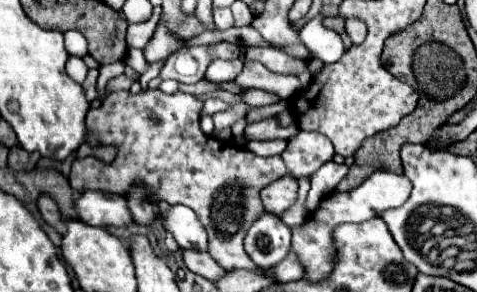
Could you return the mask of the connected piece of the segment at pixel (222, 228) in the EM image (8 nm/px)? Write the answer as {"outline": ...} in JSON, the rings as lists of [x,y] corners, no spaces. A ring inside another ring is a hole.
{"outline":[[[147,89],[139,95],[131,95],[129,91],[109,93],[99,109],[89,109],[87,113],[85,143],[91,147],[115,145],[117,157],[111,163],[103,163],[97,157],[75,159],[69,181],[75,193],[95,189],[117,195],[123,195],[135,181],[141,181],[149,189],[151,201],[181,203],[197,213],[209,235],[209,255],[223,269],[255,271],[255,263],[243,251],[243,237],[263,213],[259,191],[287,175],[287,169],[279,155],[259,157],[247,149],[227,145],[229,141],[205,135],[199,129],[201,107],[199,99],[181,91],[173,95],[165,95],[159,89]],[[151,115],[157,115],[159,123],[153,123]]]}

